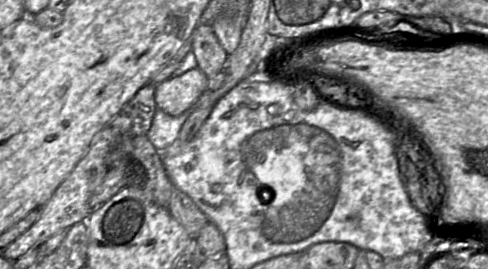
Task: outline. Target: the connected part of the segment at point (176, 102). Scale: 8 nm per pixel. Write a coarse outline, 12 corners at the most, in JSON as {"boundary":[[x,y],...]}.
{"boundary":[[198,67],[156,85],[157,109],[179,116],[207,90]]}

